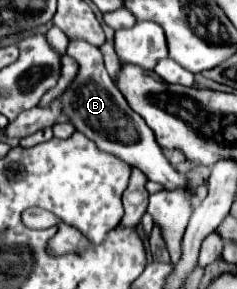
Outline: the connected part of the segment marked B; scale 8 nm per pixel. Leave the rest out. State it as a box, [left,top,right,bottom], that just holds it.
[57,39,187,189]

